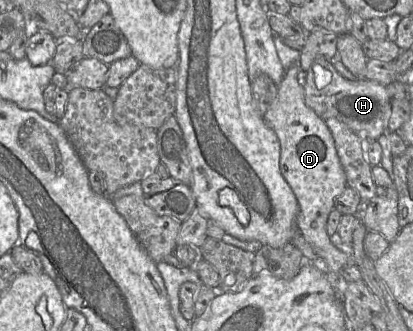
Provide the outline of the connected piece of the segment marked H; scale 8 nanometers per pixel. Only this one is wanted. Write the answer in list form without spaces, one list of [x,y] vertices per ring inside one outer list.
[[[323,58],[316,59],[306,71],[303,85],[306,105],[322,120],[336,118],[364,140],[377,140],[388,133],[391,97],[387,87],[366,79],[347,80]]]

